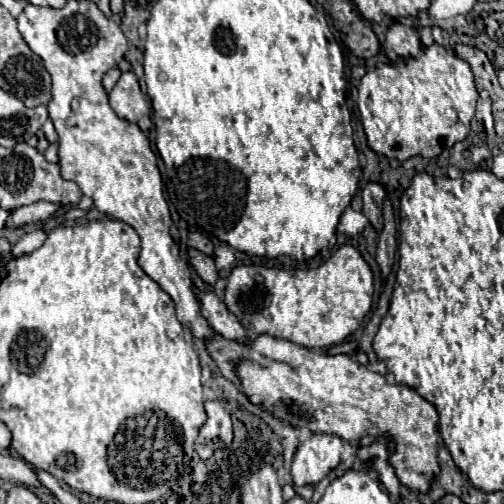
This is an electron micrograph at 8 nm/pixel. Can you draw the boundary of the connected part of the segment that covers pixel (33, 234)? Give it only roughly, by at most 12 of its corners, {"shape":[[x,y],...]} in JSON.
{"shape":[[44,229],[22,235],[12,247],[14,257],[40,249],[46,241]]}

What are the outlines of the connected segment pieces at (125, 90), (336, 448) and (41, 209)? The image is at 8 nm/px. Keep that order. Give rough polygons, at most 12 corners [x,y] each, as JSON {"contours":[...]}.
{"contours":[[[132,71],[120,75],[108,103],[142,131],[151,108]],[[316,433],[298,445],[294,485],[316,485],[338,463],[344,441]],[[56,203],[16,207],[6,229],[44,223],[62,207]]]}

